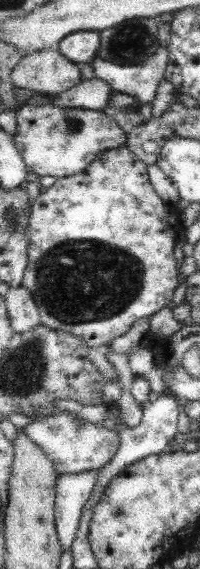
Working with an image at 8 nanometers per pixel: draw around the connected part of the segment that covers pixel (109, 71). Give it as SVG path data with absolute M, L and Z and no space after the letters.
M168 44L160 45L138 65L120 65L95 57L90 63L93 77L107 83L107 87L134 96L141 102L153 102L159 82L164 79L169 62Z

